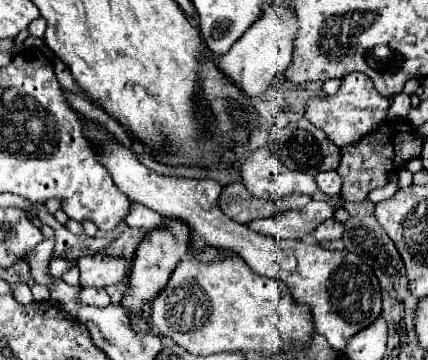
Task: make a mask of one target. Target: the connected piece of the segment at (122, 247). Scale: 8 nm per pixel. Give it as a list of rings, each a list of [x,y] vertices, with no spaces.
[[[124,228],[122,234],[106,248],[102,248],[98,254],[112,254],[112,256],[124,256],[124,258],[132,258],[136,246],[142,240],[142,232],[140,230],[132,230],[132,228]]]

